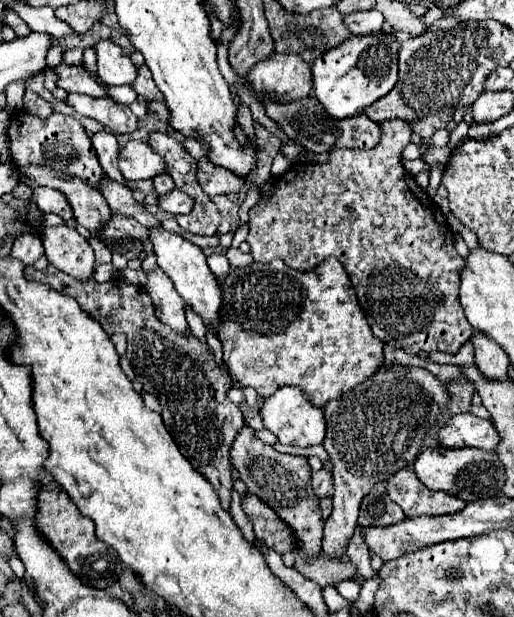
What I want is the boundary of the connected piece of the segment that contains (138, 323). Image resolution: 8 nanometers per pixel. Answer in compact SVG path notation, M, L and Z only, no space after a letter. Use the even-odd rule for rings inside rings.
M48 265L46 271L26 267L26 277L30 281L48 283L58 293L74 297L78 305L100 323L116 323L116 331L128 337L126 355L130 357L136 379L144 385L144 391L150 391L160 399L164 409L164 425L176 441L180 453L192 463L192 467L196 467L200 475L204 475L212 483L214 491L220 497L222 509L230 511L230 447L246 421L238 405L228 399L232 381L230 375L226 371L220 371L220 367L216 365L212 349L206 343L198 341L192 331L186 335L160 325L154 315L152 299L146 295L146 291L138 289L138 285L126 283L124 279L112 279L106 283L98 283L94 279L76 281L52 265Z

